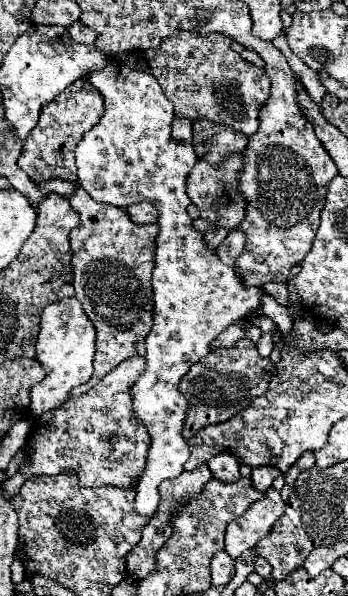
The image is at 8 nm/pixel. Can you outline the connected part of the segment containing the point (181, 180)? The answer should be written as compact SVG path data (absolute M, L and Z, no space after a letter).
M110 59L110 63L108 63L102 71L96 71L94 75L88 75L88 81L90 81L90 83L100 91L100 95L104 97L104 115L102 115L102 119L98 121L98 125L94 125L94 127L82 137L82 141L80 141L78 147L76 147L78 183L86 189L86 193L88 193L92 199L96 199L96 201L100 201L100 203L108 203L108 205L114 205L114 207L130 207L130 205L134 205L134 203L148 201L148 203L152 203L152 205L158 209L159 213L159 220L157 223L159 232L156 236L156 267L154 267L154 275L152 275L152 287L154 287L153 326L150 333L145 338L146 355L144 355L144 357L146 357L146 369L144 369L144 373L140 373L140 377L136 379L136 383L134 383L134 385L130 387L130 391L128 391L128 393L132 395L132 413L134 413L134 419L138 419L138 421L146 427L146 431L148 431L148 435L150 435L150 449L148 449L148 457L146 457L146 467L144 467L142 477L140 477L140 481L138 481L138 493L136 493L136 505L134 505L136 511L140 511L140 515L150 517L150 515L154 515L154 511L156 511L156 507L158 507L158 501L160 501L158 485L160 485L164 479L178 477L178 475L184 471L184 463L186 463L188 457L190 457L188 441L182 437L182 427L184 427L184 419L186 419L186 413L188 413L188 399L184 399L184 395L180 393L178 383L180 383L180 379L190 371L190 365L198 363L202 357L208 355L210 343L212 343L230 323L240 321L246 313L254 311L254 309L260 305L262 289L244 287L244 285L240 283L240 279L236 277L234 269L228 267L228 265L224 265L224 263L218 259L218 255L214 255L214 253L204 245L202 235L196 233L196 231L192 229L192 219L190 219L188 213L186 213L186 207L190 205L190 199L188 199L188 195L186 195L186 177L188 177L190 169L194 167L194 163L198 161L198 157L196 157L192 145L172 141L172 131L170 131L170 129L172 129L172 121L174 121L174 105L166 99L166 95L164 95L162 87L158 85L158 81L156 81L150 73L146 73L146 71L128 69L120 59Z

